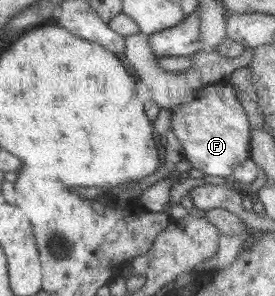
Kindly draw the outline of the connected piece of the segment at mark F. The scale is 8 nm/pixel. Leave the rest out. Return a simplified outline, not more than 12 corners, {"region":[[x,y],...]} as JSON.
{"region":[[227,80],[172,111],[184,159],[231,178],[251,127]]}

